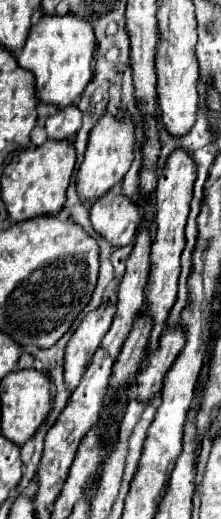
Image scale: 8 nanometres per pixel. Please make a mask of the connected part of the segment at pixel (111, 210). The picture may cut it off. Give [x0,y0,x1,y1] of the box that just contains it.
[89,193,141,249]

